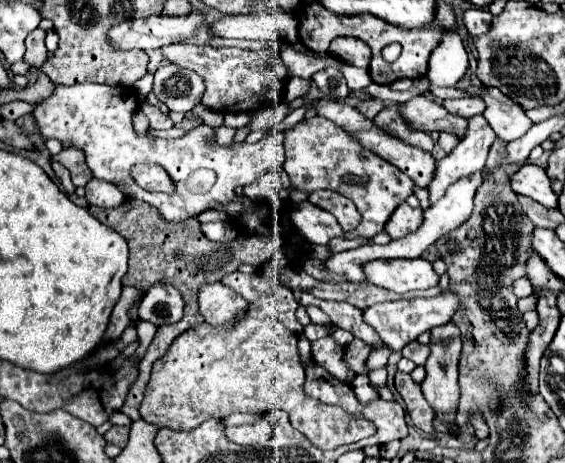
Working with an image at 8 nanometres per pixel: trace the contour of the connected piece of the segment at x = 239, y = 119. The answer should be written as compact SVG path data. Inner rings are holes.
M226 113L226 121L224 125L228 127L234 127L234 129L240 129L244 125L248 125L252 121L252 117L248 113Z

